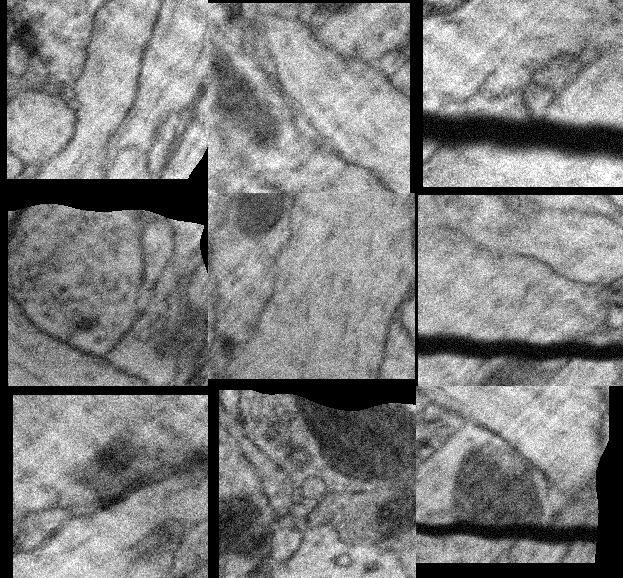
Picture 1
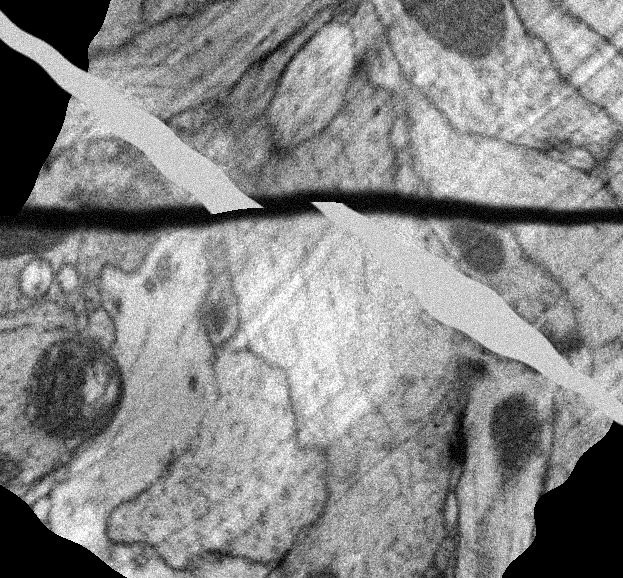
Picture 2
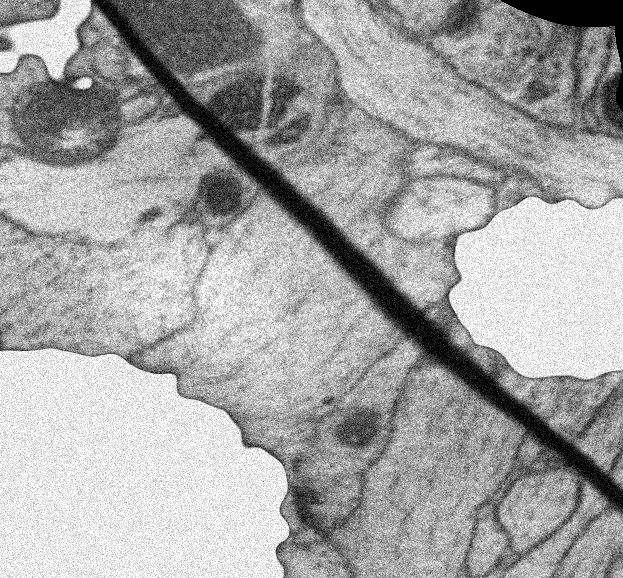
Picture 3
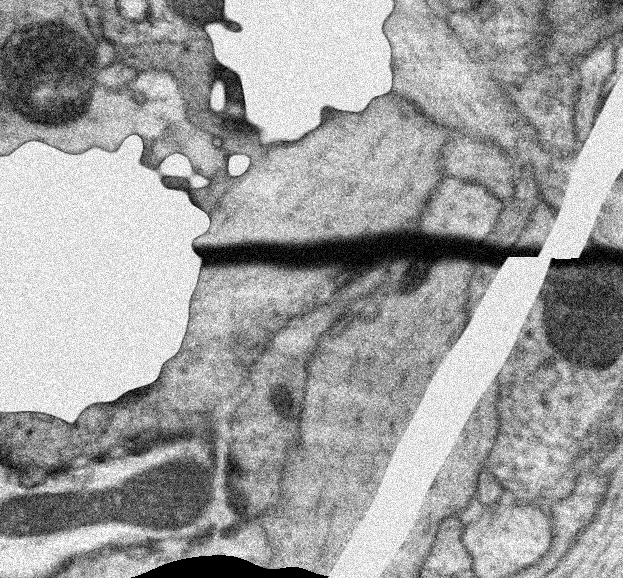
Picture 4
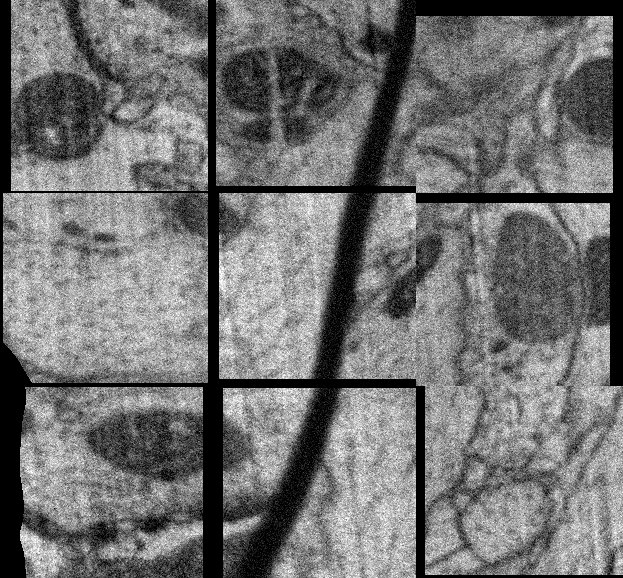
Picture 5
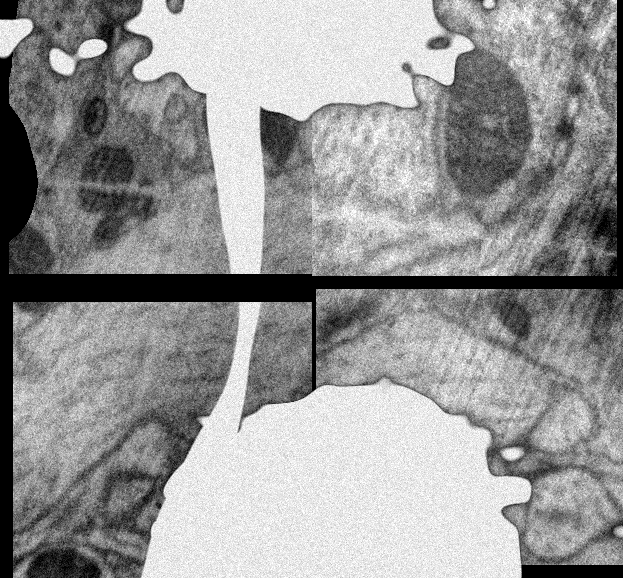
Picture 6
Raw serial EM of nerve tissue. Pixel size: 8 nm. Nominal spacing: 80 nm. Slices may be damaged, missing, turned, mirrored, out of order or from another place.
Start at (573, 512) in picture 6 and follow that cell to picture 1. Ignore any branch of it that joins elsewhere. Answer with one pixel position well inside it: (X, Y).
(37, 127)

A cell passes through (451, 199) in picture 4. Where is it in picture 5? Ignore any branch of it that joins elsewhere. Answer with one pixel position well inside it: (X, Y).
(421, 177)

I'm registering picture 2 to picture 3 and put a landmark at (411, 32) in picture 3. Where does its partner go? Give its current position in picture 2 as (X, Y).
(125, 29)

